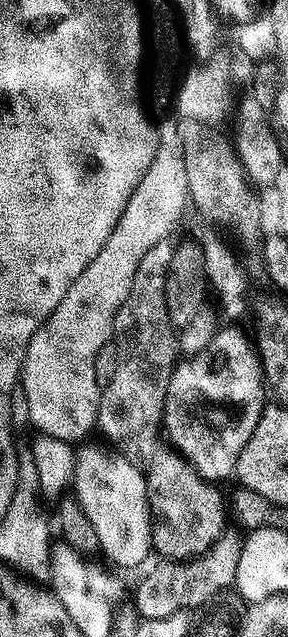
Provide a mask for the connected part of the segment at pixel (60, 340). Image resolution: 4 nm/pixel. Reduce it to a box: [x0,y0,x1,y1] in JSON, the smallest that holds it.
[20,145,188,444]

